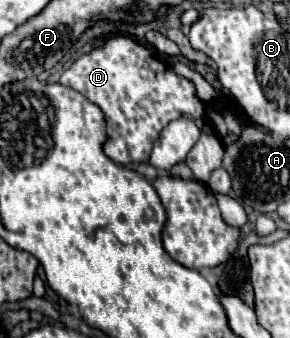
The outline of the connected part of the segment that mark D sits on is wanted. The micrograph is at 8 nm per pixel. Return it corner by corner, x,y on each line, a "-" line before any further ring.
127,36
109,38
101,50
93,50
81,56
71,68
61,74
59,82
77,90
91,104
101,108
107,122
107,140
103,144
103,150
113,162
121,166
147,162
159,132
171,120
177,120
181,116
203,118
211,122
215,134
225,144
235,142
245,126
243,118
239,114
235,116
233,106
223,100
215,104
203,104
195,96
195,88
189,80
177,76
159,58
155,58
147,46

